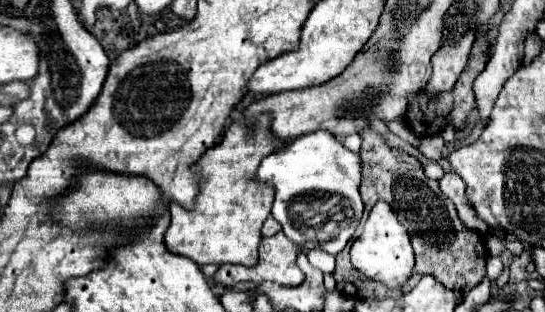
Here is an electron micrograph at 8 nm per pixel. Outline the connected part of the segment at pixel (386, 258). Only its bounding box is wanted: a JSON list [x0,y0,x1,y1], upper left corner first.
[351,202,415,288]

